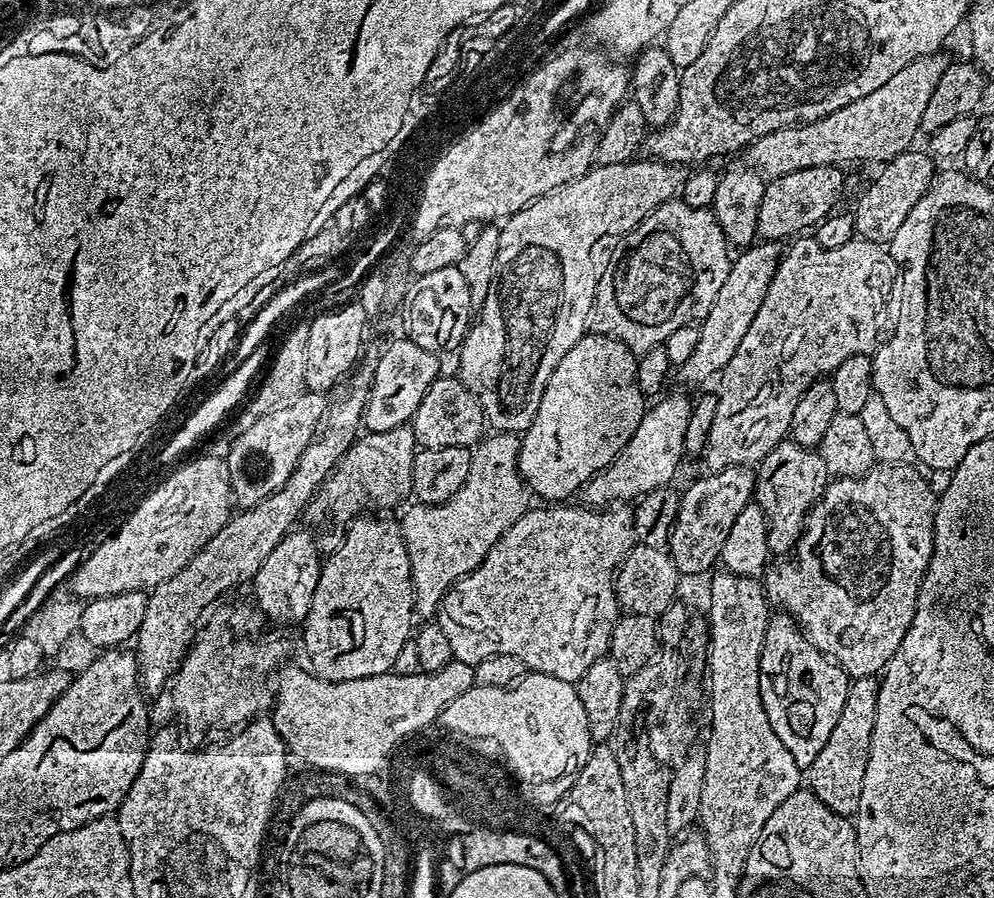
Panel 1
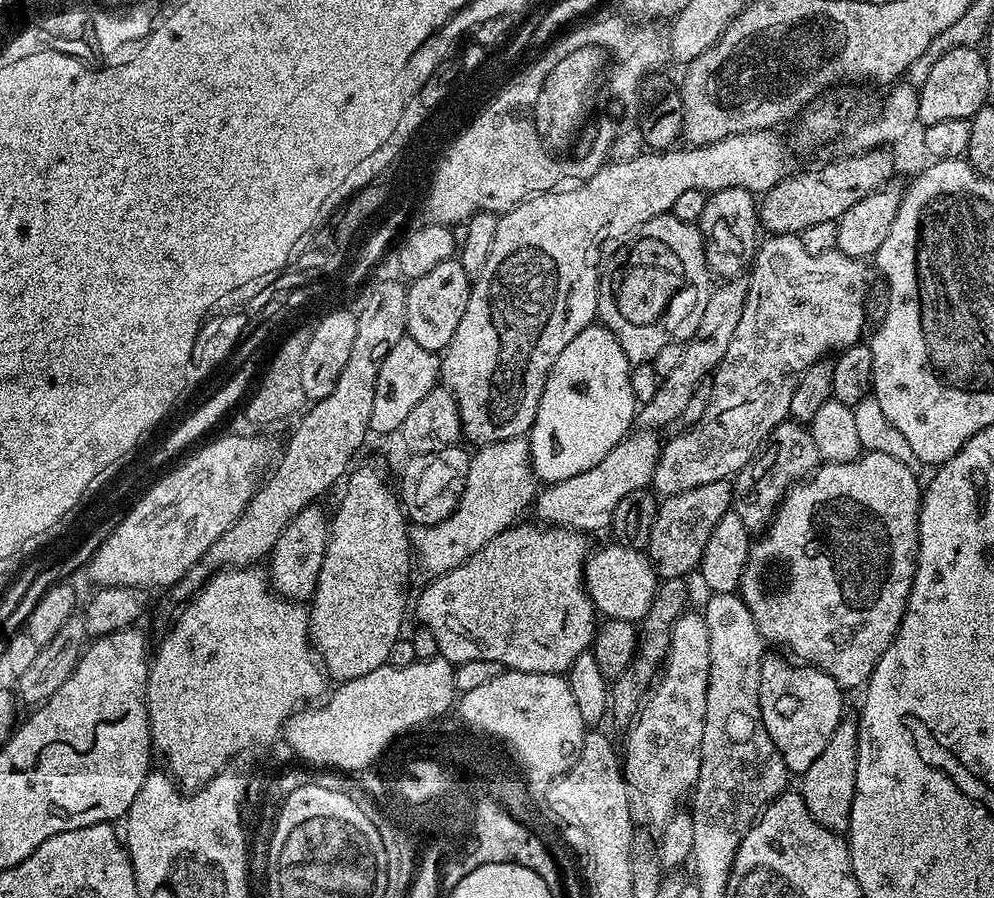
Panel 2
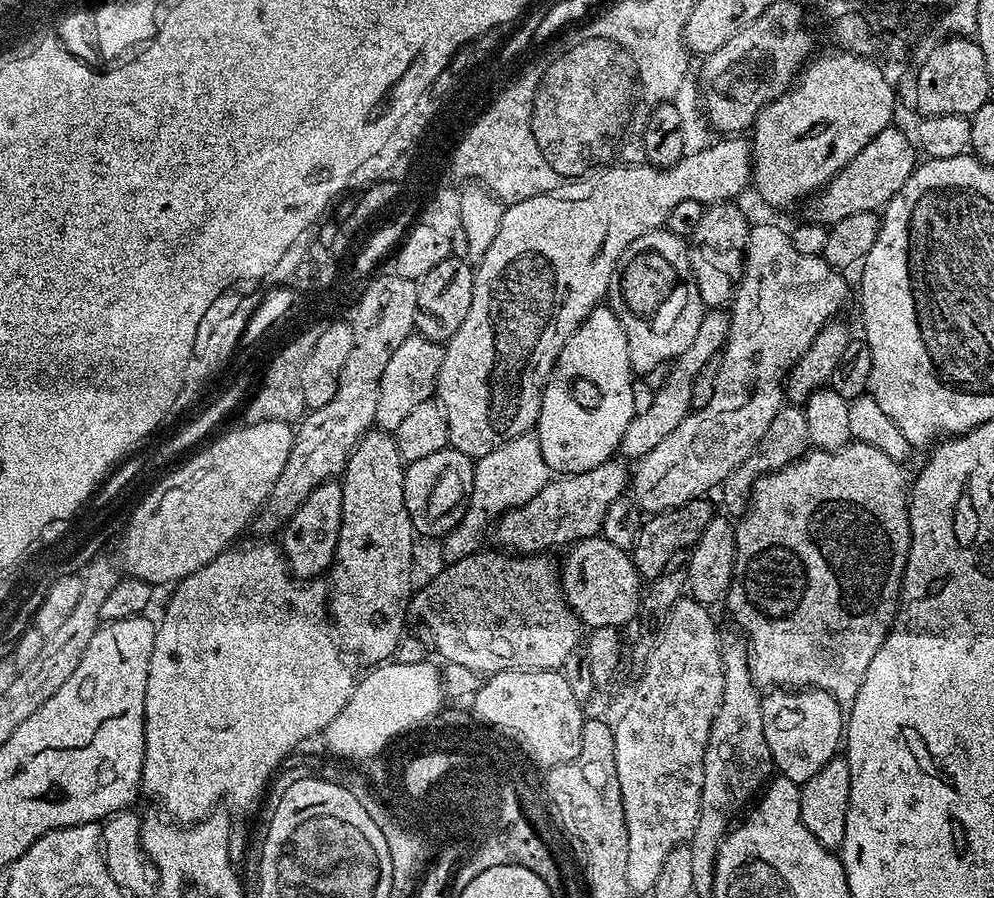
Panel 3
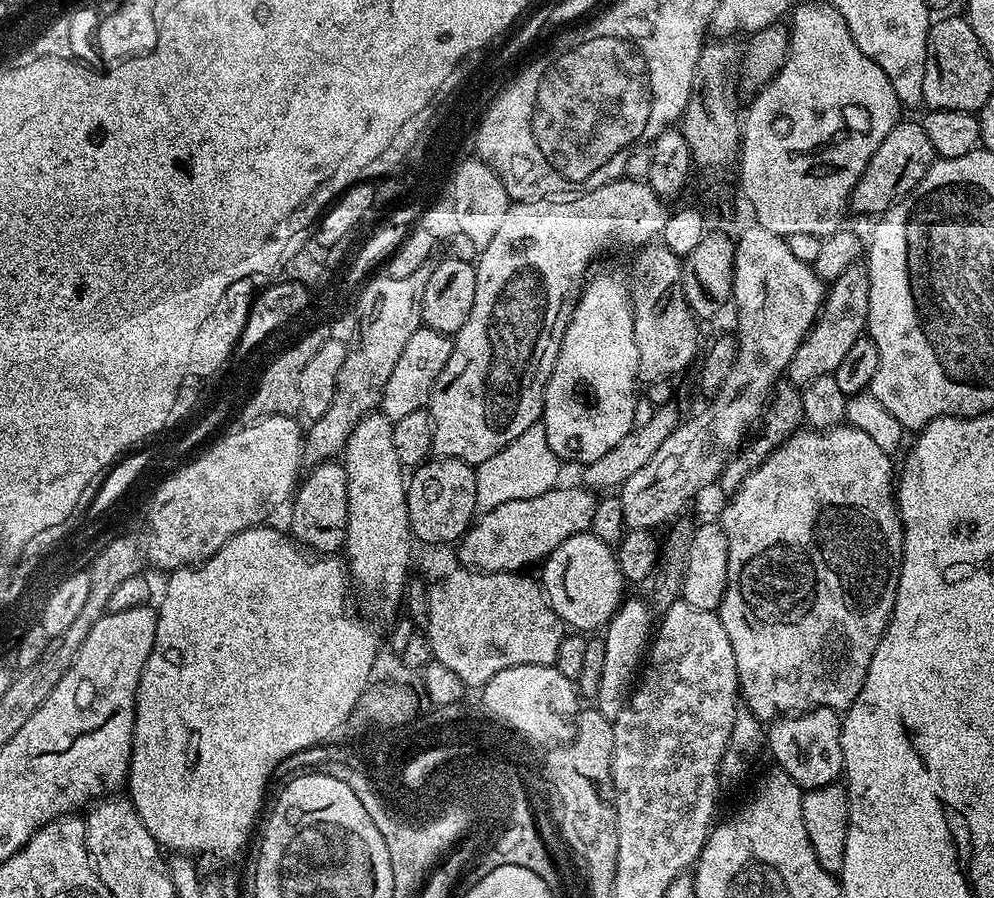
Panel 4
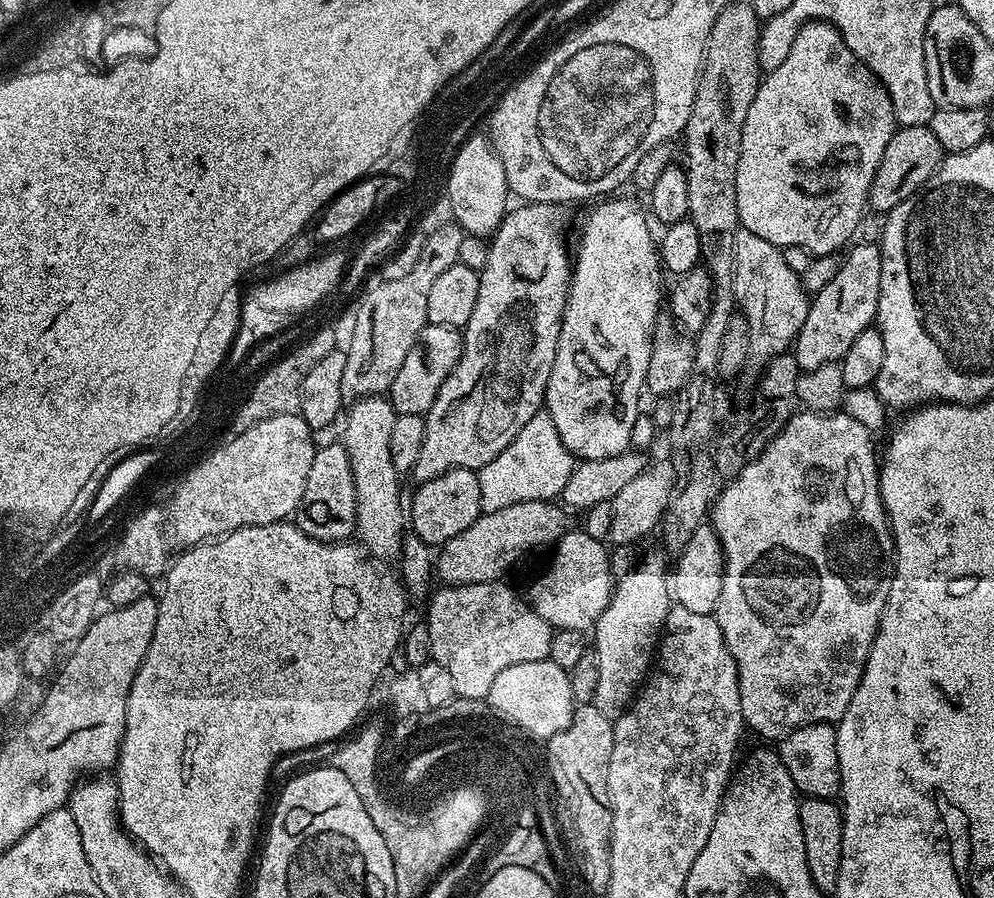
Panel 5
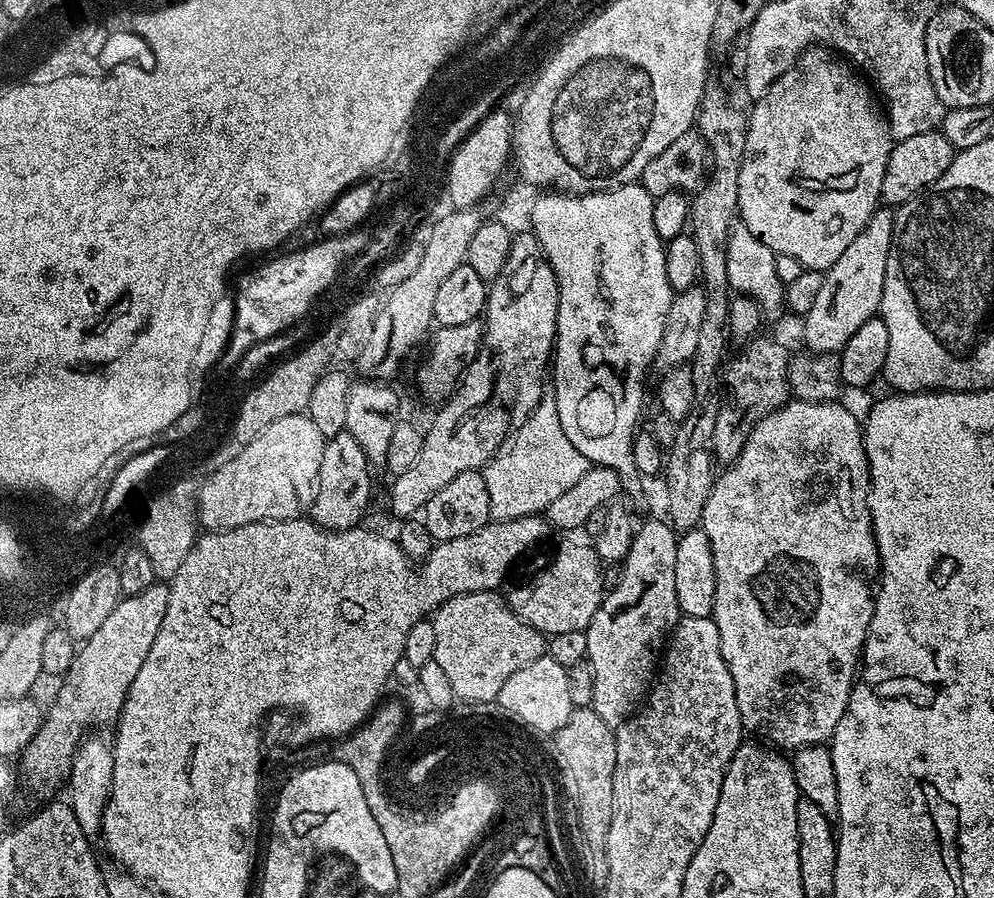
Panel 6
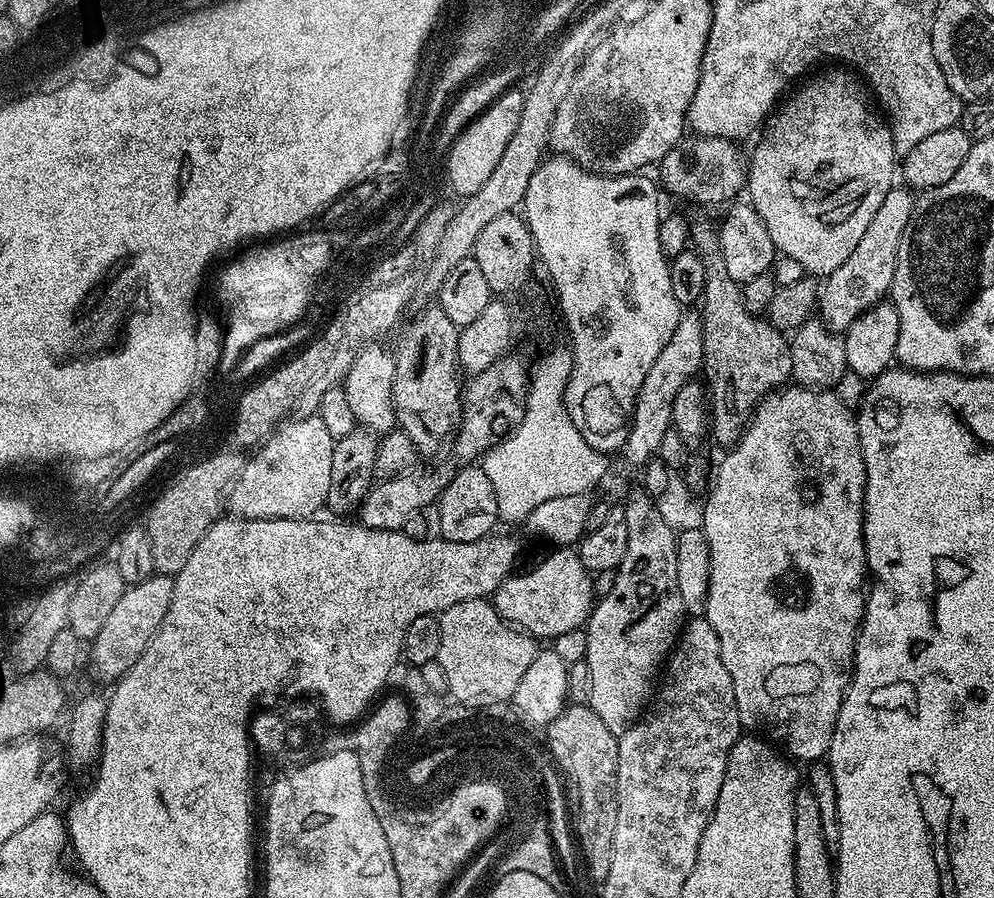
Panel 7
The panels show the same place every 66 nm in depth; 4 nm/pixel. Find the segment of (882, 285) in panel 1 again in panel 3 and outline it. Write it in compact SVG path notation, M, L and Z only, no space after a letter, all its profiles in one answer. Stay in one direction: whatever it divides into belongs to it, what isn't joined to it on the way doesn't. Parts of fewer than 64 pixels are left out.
M756 223L751 225L748 234L748 251L744 253L744 273L740 279L740 285L736 287L735 297L730 304L728 342L724 345L722 355L719 357L720 369L718 370L718 383L714 385L714 395L710 397L710 402L706 402L706 406L689 412L688 417L682 422L678 422L677 428L672 433L666 434L666 438L662 438L662 442L658 442L658 446L654 446L654 450L650 450L650 454L641 456L635 465L634 475L630 480L630 492L634 497L636 507L641 513L653 514L672 511L686 503L690 503L691 500L707 497L709 495L707 492L711 488L719 489L726 477L731 472L736 471L742 462L746 462L746 458L750 458L750 454L760 444L762 434L766 434L766 426L770 426L770 422L774 422L774 414L778 414L778 410L785 407L788 372L802 358L802 354L806 354L806 350L810 350L810 344L814 342L814 338L818 338L821 328L825 324L835 321L839 317L836 315L843 310L844 303L848 300L848 284L844 281L844 276L843 271L831 268L819 256L798 254L798 250L794 250L792 245L791 235L787 231L783 232L778 225Z

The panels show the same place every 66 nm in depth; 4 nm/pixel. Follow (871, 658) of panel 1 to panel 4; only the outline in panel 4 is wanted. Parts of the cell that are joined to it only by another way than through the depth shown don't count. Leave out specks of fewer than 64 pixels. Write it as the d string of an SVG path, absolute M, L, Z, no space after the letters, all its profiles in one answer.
M839 426L828 428L824 431L801 430L794 433L781 448L776 448L766 458L766 462L762 462L753 470L752 473L743 480L740 488L731 493L728 505L724 508L724 513L718 516L718 523L726 534L726 541L729 543L728 558L728 581L726 582L724 597L722 597L718 609L718 615L722 626L726 626L726 635L730 637L730 646L734 646L734 662L738 670L738 678L740 679L740 696L746 703L747 711L751 712L757 720L761 722L771 722L781 714L799 714L801 712L811 712L814 708L835 708L837 710L847 710L854 702L854 698L858 698L858 694L862 690L862 682L866 682L866 674L870 670L870 658L874 658L874 650L878 650L878 642L882 642L882 634L888 625L888 619L892 616L894 610L894 602L896 601L896 591L898 590L898 582L900 581L900 567L902 566L902 558L904 557L904 527L900 525L900 509L896 506L896 490L894 487L894 468L892 472L893 457L889 453L883 452L870 437L862 434L862 430L851 426Z

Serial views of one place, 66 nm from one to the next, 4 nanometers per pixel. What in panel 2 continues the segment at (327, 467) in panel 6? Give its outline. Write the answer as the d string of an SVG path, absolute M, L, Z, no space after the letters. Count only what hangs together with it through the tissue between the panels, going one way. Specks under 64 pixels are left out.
M311 504L303 508L288 523L286 530L282 530L282 534L278 534L278 542L274 542L272 547L270 559L266 564L266 575L272 591L286 600L304 602L316 590L322 558L325 557L325 548L330 535L329 515L325 514L320 506Z

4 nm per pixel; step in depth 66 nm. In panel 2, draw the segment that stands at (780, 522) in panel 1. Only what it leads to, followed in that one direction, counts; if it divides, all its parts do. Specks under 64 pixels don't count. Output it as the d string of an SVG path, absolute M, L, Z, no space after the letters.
M789 418L774 426L759 455L734 477L734 511L748 531L752 534L763 533L788 490L811 476L821 463L814 438L803 423Z

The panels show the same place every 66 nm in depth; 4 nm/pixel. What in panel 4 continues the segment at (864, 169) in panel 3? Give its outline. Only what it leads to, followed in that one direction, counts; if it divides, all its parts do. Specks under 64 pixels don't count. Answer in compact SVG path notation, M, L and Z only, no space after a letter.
M899 121L882 140L878 150L860 175L849 200L849 209L858 214L881 215L890 205L912 192L928 173L936 155L921 123Z

